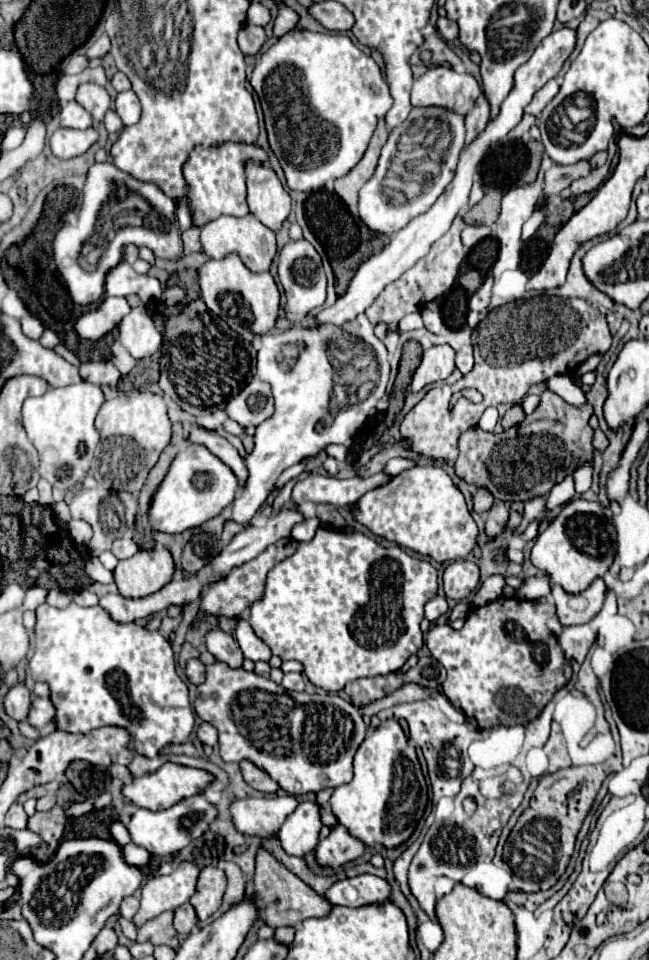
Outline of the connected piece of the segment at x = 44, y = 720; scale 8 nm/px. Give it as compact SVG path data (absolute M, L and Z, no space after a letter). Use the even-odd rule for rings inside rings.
M35 697L33 705L31 705L31 711L27 715L27 723L31 723L37 729L41 729L41 727L45 727L47 723L53 721L53 715L55 715L55 707L53 707L51 699Z

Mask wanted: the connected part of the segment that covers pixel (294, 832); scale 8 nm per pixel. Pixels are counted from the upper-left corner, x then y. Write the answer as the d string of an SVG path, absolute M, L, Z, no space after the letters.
M299 803L279 829L279 841L287 855L303 857L317 845L321 821L317 803Z

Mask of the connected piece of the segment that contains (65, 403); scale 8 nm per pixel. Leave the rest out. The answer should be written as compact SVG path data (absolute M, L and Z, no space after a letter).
M85 381L61 389L49 389L45 395L29 397L23 403L23 425L41 459L39 473L55 489L69 491L89 471L95 447L99 443L93 421L101 405L103 391L97 385Z

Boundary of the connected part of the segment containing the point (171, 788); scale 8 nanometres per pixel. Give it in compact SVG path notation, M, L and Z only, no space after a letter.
M167 761L155 773L137 777L129 785L125 785L123 795L137 807L147 807L151 811L161 811L161 809L167 809L167 807L179 803L181 799L187 799L187 797L193 797L193 795L205 791L205 787L209 787L213 781L215 781L215 777L209 771L195 769L195 767L185 767L185 765L177 765L177 763Z

